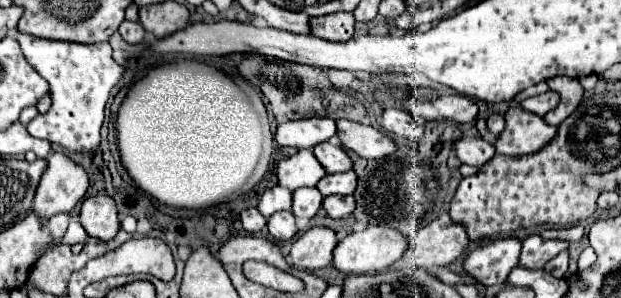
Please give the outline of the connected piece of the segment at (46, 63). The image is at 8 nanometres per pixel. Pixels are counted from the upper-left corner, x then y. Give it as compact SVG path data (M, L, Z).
M17 33L27 61L49 83L51 107L45 115L37 115L27 123L27 131L33 137L47 139L67 151L93 151L99 145L99 131L103 125L103 109L111 87L121 79L123 67L111 59L109 43L73 43L57 39L41 39L25 33Z

